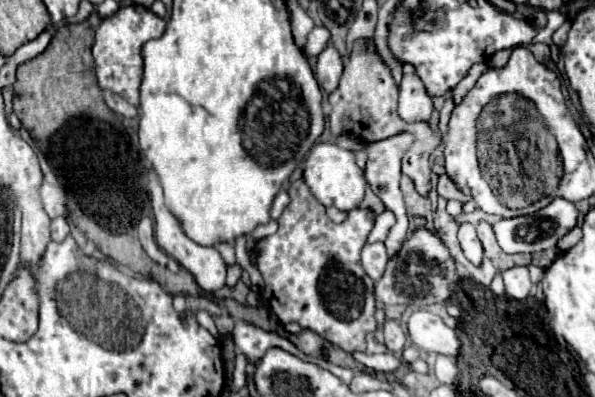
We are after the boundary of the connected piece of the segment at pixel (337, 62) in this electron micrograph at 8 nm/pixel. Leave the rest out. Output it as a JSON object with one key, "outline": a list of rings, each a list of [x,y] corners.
{"outline":[[[332,42],[326,46],[326,50],[318,56],[318,66],[316,66],[316,82],[320,88],[330,94],[336,90],[338,80],[342,76],[342,58],[338,50],[332,46]]]}

